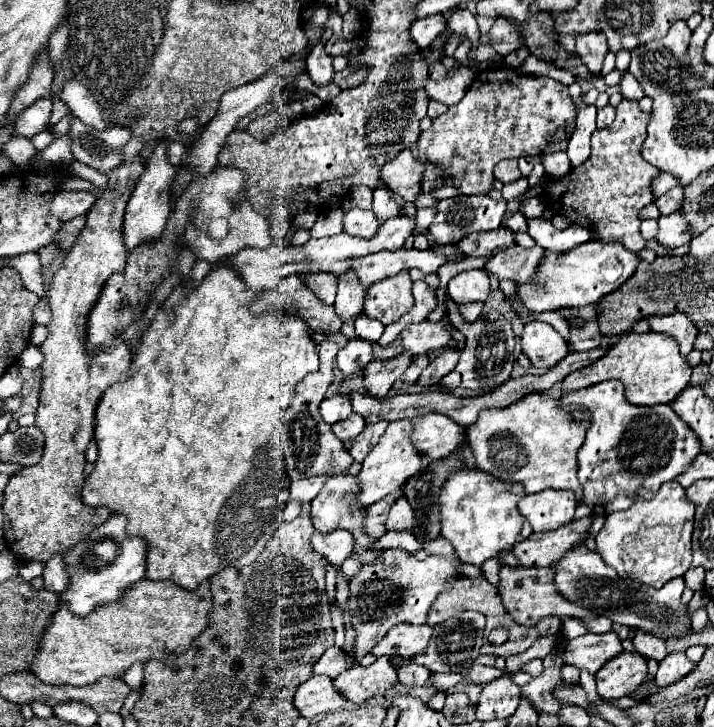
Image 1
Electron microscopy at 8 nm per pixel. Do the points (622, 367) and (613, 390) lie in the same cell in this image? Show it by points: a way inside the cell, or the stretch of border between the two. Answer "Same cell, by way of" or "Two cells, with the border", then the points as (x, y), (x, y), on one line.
Two cells, with the border (563, 394), (570, 394), (571, 392), (585, 389), (602, 381), (618, 380), (625, 385), (627, 400), (632, 405), (652, 406), (671, 404)

